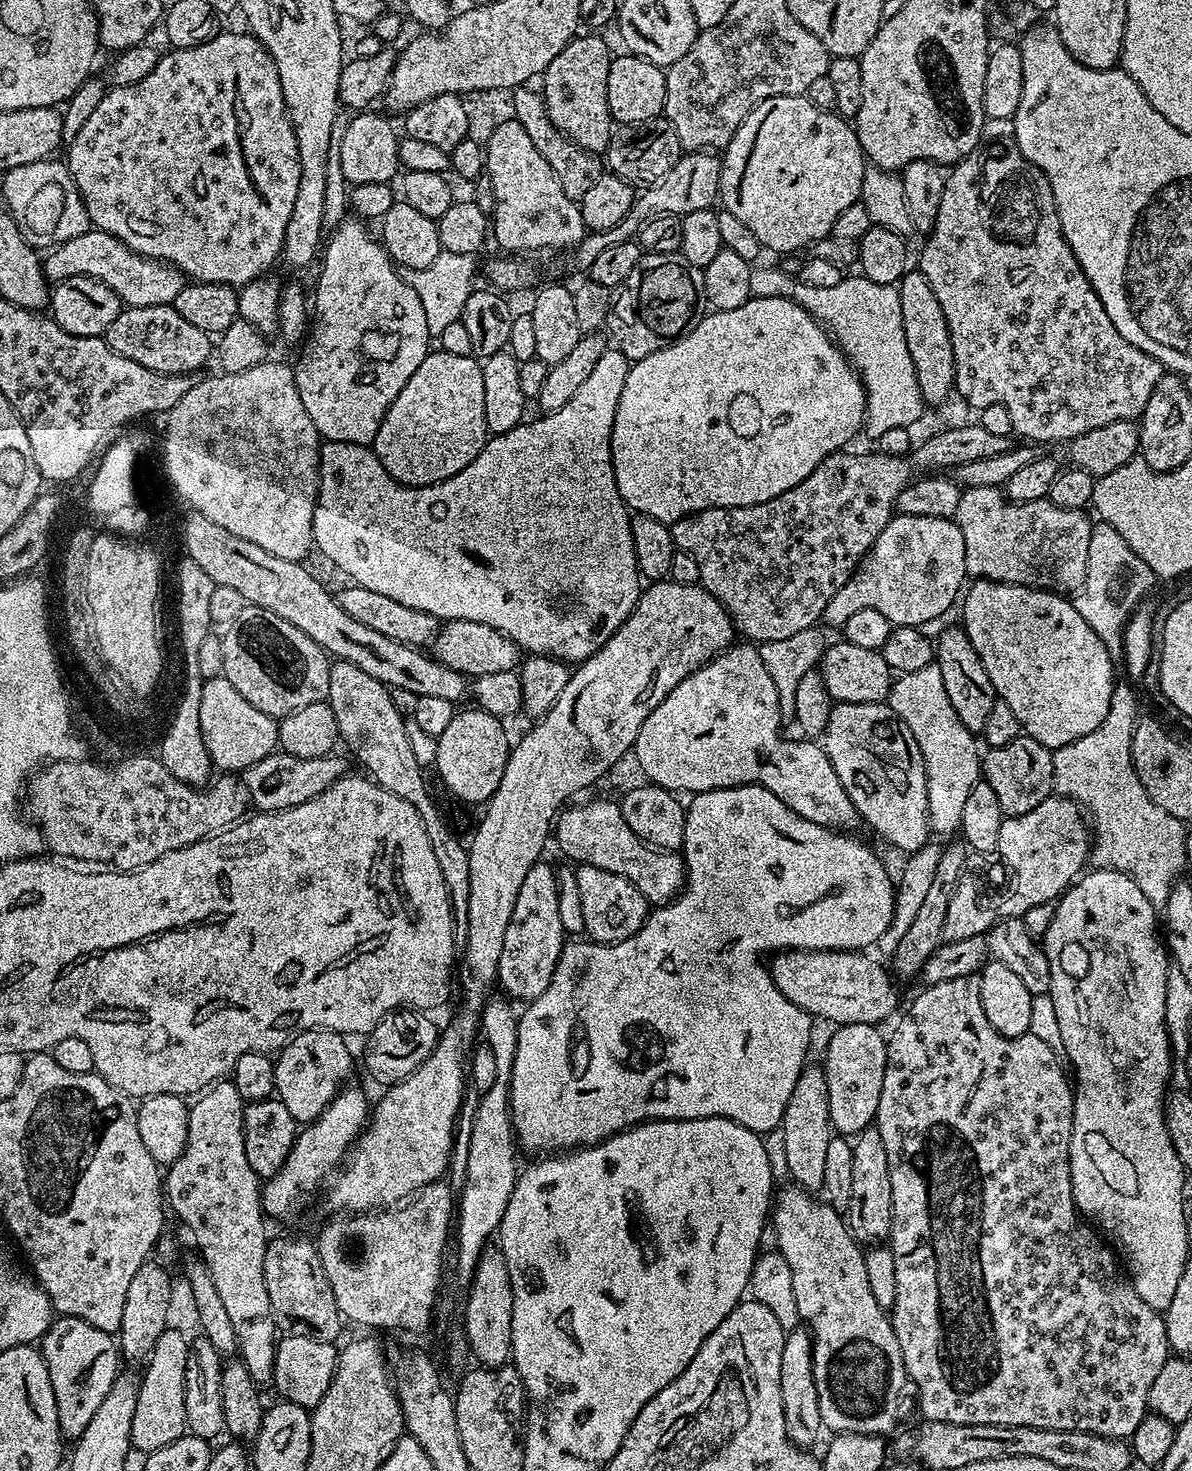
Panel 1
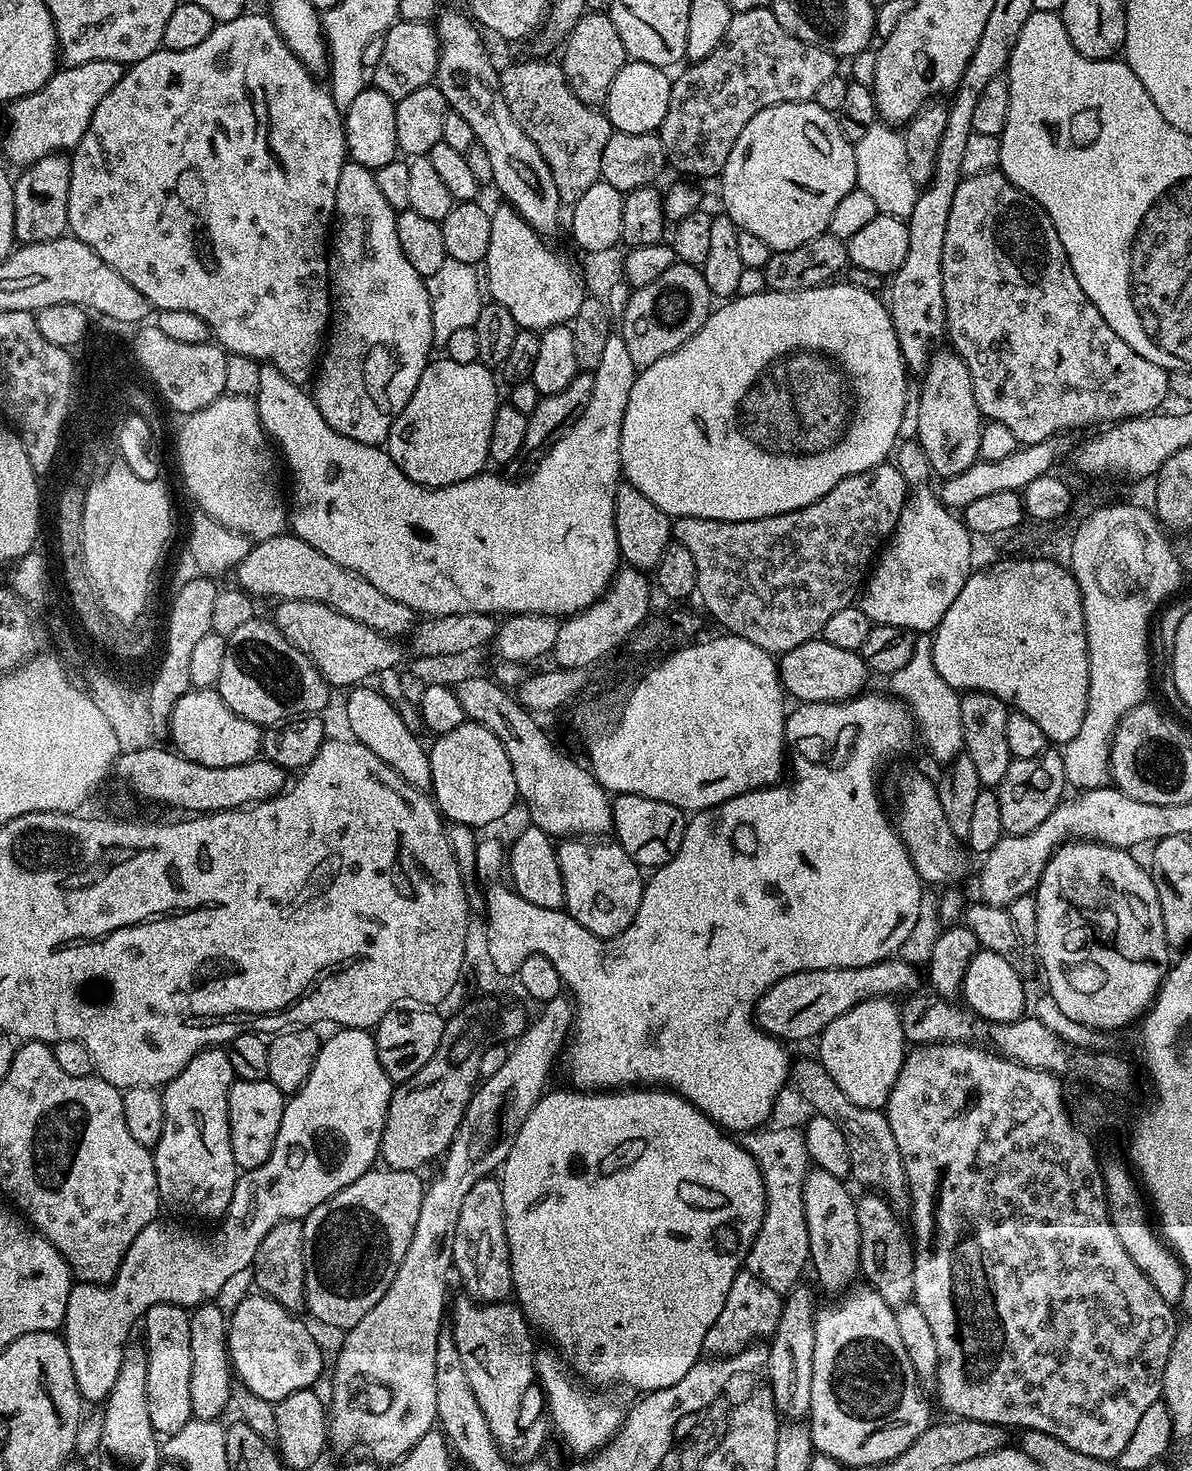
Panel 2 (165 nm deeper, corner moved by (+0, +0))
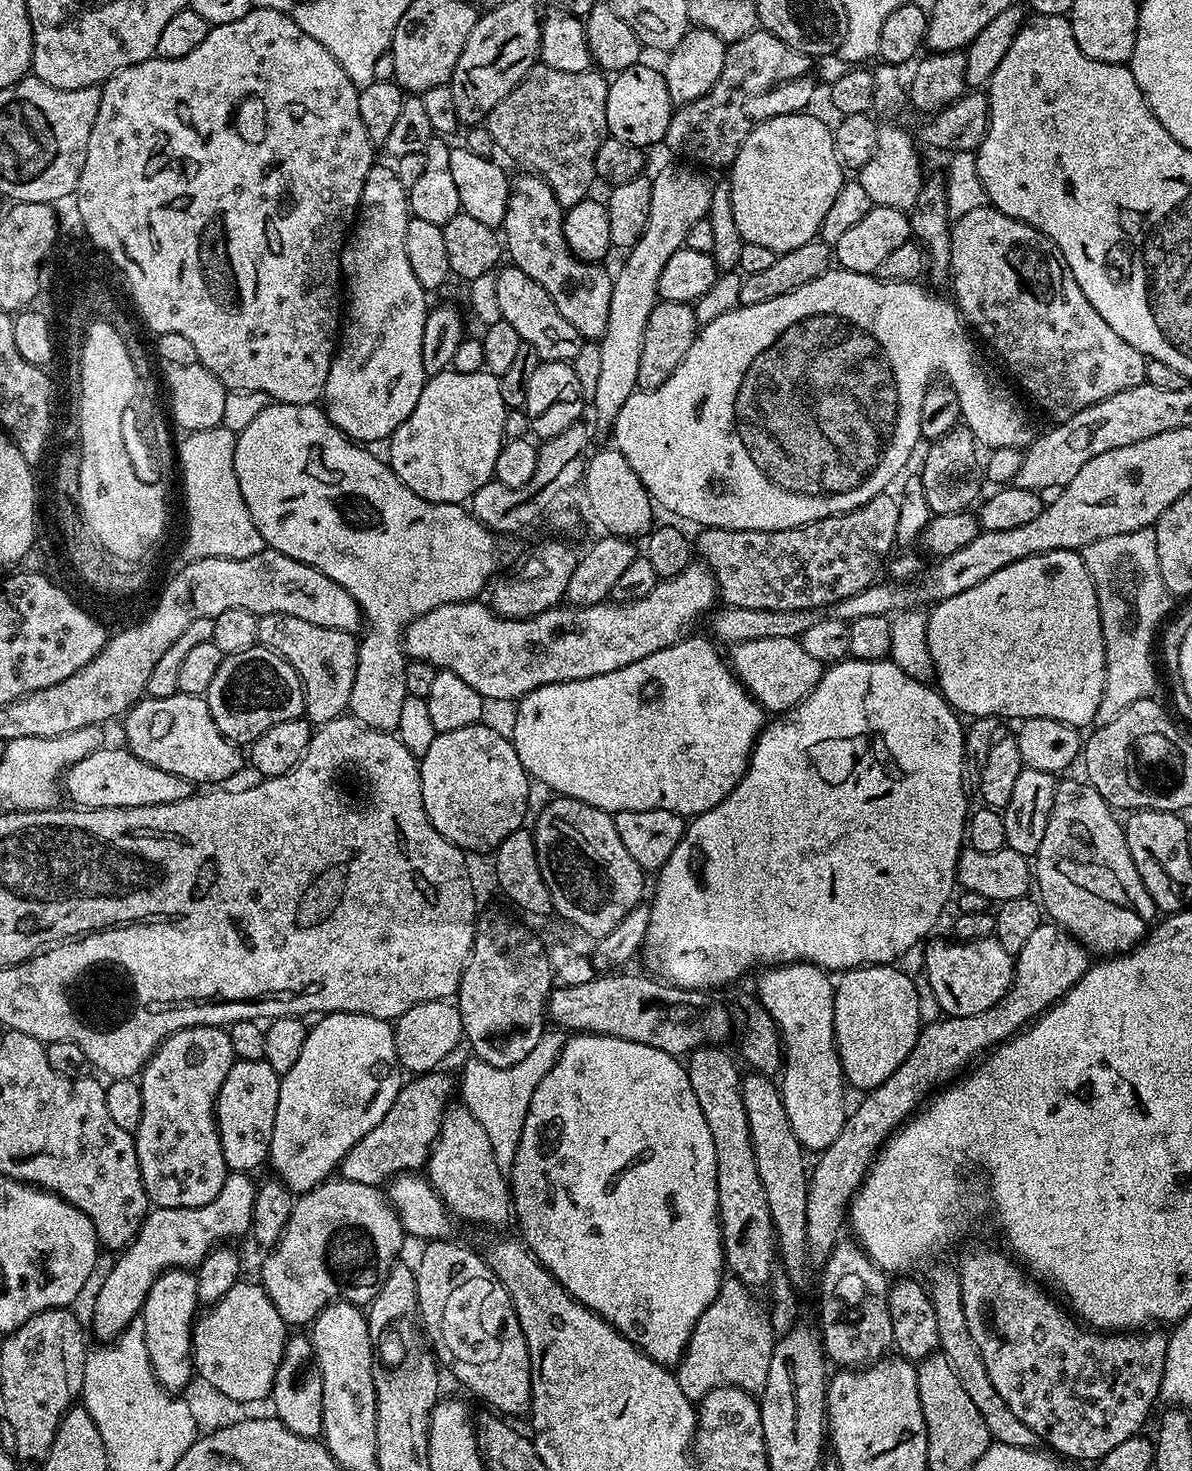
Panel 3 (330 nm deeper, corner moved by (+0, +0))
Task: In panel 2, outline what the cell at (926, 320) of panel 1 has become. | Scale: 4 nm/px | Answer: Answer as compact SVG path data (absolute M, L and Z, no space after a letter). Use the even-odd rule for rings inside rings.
M942 348L933 353L922 379L920 400L915 401L918 410L915 439L919 440L926 452L931 471L937 477L940 475L940 478L947 478L962 474L962 470L975 464L980 455L978 442L982 417L978 402L974 402L974 382L970 379L970 372L955 351Z

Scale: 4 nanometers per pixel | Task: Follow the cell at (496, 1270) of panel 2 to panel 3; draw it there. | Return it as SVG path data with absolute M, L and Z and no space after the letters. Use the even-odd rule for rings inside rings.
M452 1106L445 1112L440 1133L428 1156L426 1179L457 1221L481 1224L484 1228L500 1228L507 1220L509 1223L509 1181L498 1162L494 1162L494 1150L490 1150L490 1138L486 1138L486 1130L482 1130L478 1118L474 1118L468 1108Z

